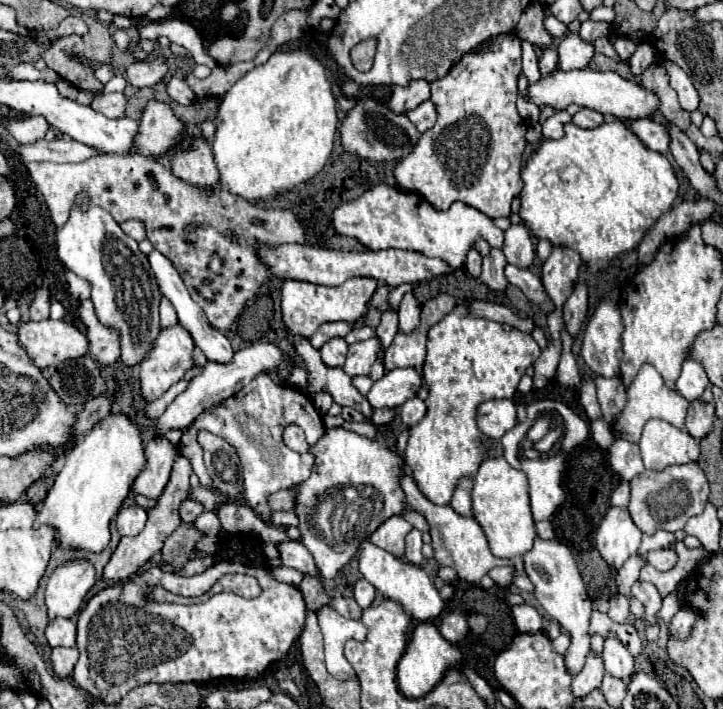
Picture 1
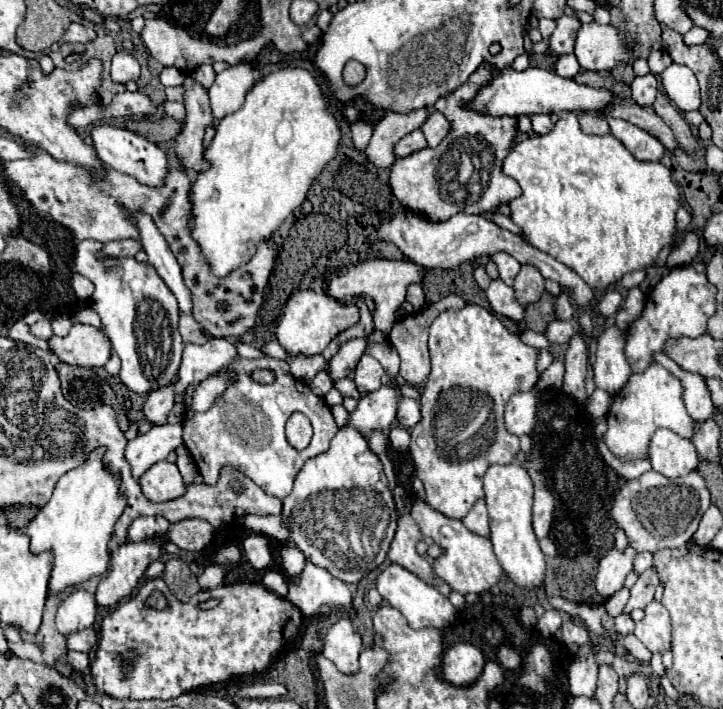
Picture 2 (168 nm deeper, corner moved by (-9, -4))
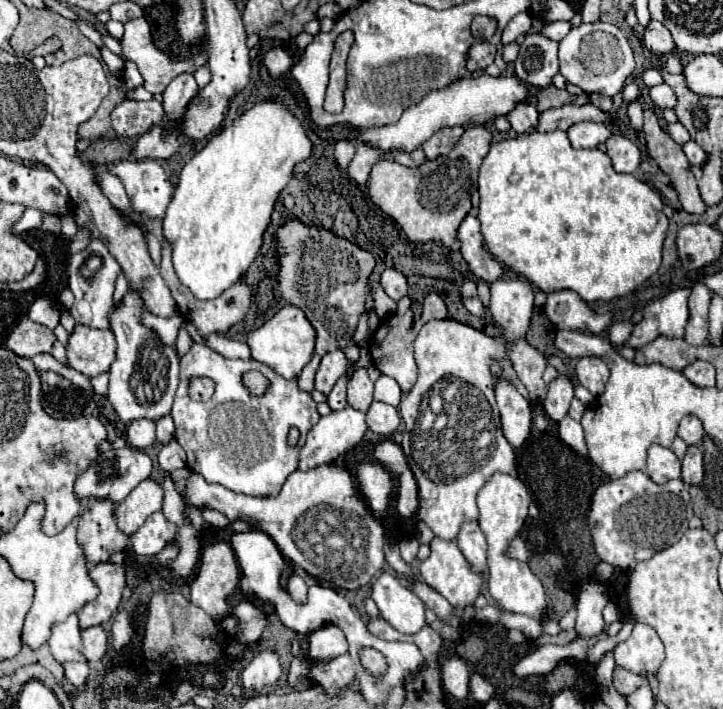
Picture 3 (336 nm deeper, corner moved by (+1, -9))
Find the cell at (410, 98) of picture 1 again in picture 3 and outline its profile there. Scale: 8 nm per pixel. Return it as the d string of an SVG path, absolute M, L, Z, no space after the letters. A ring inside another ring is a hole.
M358 141L356 155L348 167L350 179L356 181L358 185L366 185L372 165L382 157L388 157L388 153L382 153L382 149L370 149L370 145L362 145L362 141Z

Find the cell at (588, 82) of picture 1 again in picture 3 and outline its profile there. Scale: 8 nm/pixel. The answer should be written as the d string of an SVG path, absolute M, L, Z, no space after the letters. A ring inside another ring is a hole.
M480 75L476 79L458 79L452 85L444 87L442 91L428 93L418 105L408 107L402 113L398 123L362 131L358 139L382 151L396 151L396 149L412 151L414 147L420 147L426 139L434 135L434 131L442 127L456 127L466 123L480 125L480 123L494 121L496 117L510 113L510 109L514 109L518 101L528 101L530 97L532 97L530 87L522 85L522 81L518 81L518 77L514 75L500 75L500 77Z

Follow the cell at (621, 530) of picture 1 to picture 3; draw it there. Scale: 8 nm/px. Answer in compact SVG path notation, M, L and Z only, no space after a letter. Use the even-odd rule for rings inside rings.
M598 581L584 583L580 593L578 593L578 619L576 619L576 631L582 637L596 635L600 633L606 623L602 619L602 609L608 603L608 593L606 587L602 587Z

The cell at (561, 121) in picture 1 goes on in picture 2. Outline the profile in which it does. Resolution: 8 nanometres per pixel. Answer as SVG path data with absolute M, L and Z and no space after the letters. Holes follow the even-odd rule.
M534 114L534 116L530 116L530 120L532 120L534 132L536 134L544 134L544 132L548 132L554 126L558 116L556 114Z

